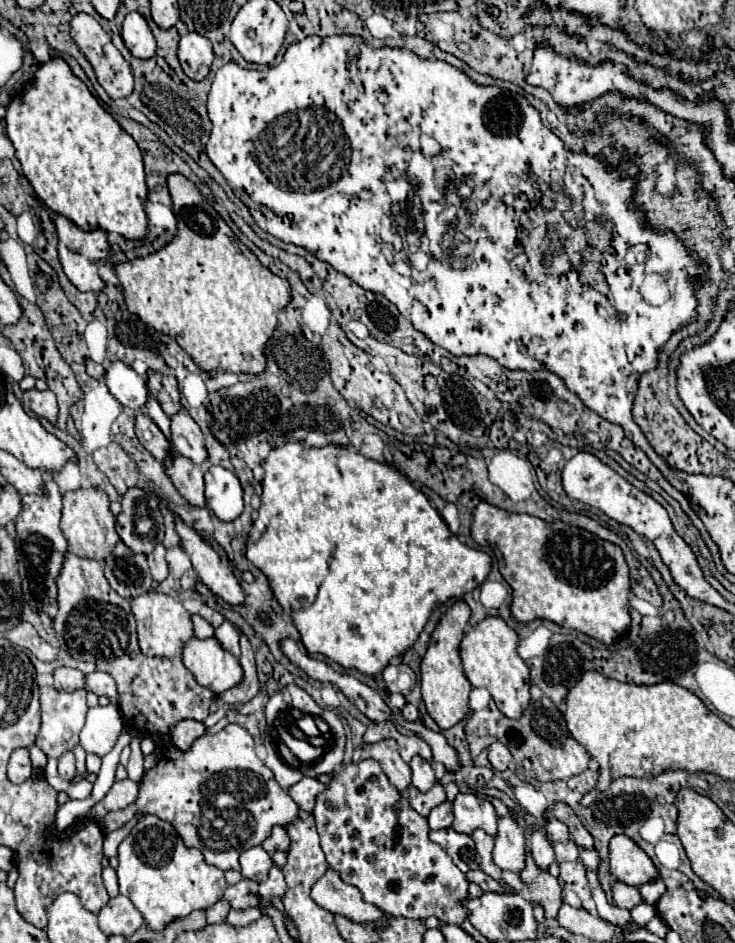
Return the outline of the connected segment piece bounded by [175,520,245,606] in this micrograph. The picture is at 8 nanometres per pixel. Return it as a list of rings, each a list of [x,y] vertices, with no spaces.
[[[183,520],[175,522],[177,534],[181,536],[183,550],[191,558],[193,568],[201,582],[219,598],[223,598],[231,606],[243,606],[245,594],[239,586],[237,576],[233,574],[231,566],[227,566],[219,554],[199,536],[195,534]]]

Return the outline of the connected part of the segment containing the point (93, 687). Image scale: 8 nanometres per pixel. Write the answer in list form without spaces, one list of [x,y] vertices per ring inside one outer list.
[[[93,672],[87,676],[87,690],[97,694],[97,696],[105,696],[109,698],[111,704],[119,704],[119,694],[117,694],[117,686],[115,680],[109,674],[103,672]]]

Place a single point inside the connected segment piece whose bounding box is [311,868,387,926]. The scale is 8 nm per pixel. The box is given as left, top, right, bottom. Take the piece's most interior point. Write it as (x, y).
(330, 892)

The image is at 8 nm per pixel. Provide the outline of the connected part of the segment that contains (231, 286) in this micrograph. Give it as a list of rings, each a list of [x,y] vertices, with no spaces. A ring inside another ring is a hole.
[[[181,174],[167,178],[169,194],[173,198],[173,214],[177,218],[177,234],[159,252],[145,258],[115,264],[115,274],[121,282],[125,304],[129,312],[137,314],[145,324],[175,336],[179,346],[203,368],[223,368],[229,372],[259,374],[265,370],[265,342],[277,326],[277,314],[291,300],[291,288],[285,278],[275,276],[265,268],[257,256],[243,246],[227,222],[203,200],[197,186]]]

